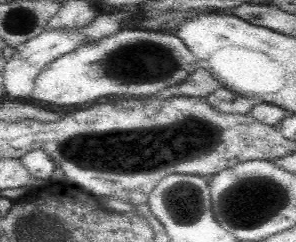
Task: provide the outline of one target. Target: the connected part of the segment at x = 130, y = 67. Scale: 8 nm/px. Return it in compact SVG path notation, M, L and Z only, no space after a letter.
M123 28L92 44L75 48L49 63L34 80L31 97L53 105L81 105L101 97L151 97L188 79L199 63L176 35L139 28Z

